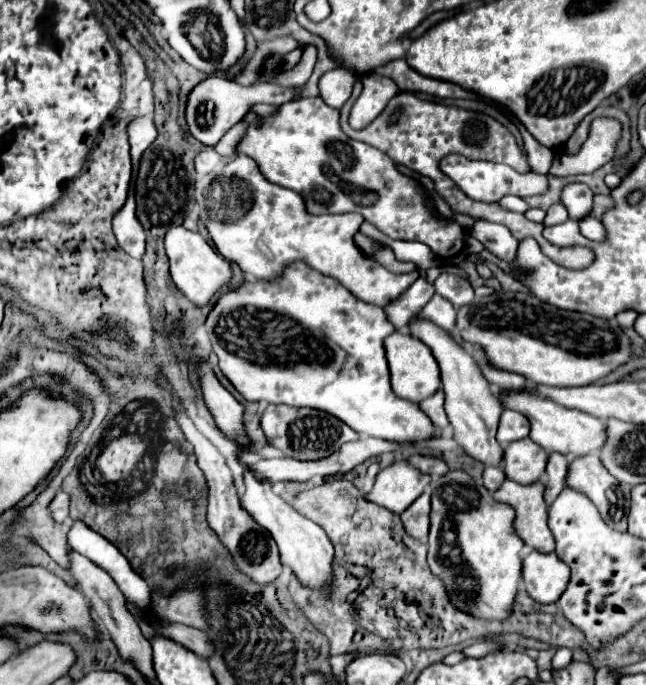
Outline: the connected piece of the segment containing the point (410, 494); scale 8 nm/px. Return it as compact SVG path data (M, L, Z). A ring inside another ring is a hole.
M400 461L378 473L374 489L366 499L400 515L420 497L420 493L424 493L428 483L430 475L424 475L406 461Z

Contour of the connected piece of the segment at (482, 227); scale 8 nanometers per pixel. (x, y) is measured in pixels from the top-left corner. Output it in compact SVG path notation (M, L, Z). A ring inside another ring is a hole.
M476 221L474 223L474 231L472 235L484 243L484 247L496 255L498 259L506 261L506 263L514 263L516 261L516 251L518 251L518 241L512 237L512 233L508 231L508 227L492 223L492 221Z

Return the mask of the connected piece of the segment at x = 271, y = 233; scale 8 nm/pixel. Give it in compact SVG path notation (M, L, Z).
M236 155L220 171L200 177L196 183L196 203L200 207L200 219L208 227L208 233L210 233L216 249L228 261L236 261L240 265L240 269L250 279L258 279L258 281L278 279L286 271L286 265L302 261L310 269L340 281L358 299L384 309L384 307L388 307L388 303L392 303L392 299L398 299L400 293L404 293L419 277L416 271L400 273L400 275L388 273L380 263L366 257L354 245L354 235L359 231L362 221L364 221L362 215L356 215L356 213L312 215L312 213L308 213L304 207L304 199L296 191L284 189L276 183L270 183L262 175L258 163L246 155Z

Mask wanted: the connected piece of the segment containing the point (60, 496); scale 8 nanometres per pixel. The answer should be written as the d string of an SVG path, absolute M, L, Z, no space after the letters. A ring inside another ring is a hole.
M58 491L52 503L48 505L48 511L56 523L64 523L68 519L68 495L64 491Z

